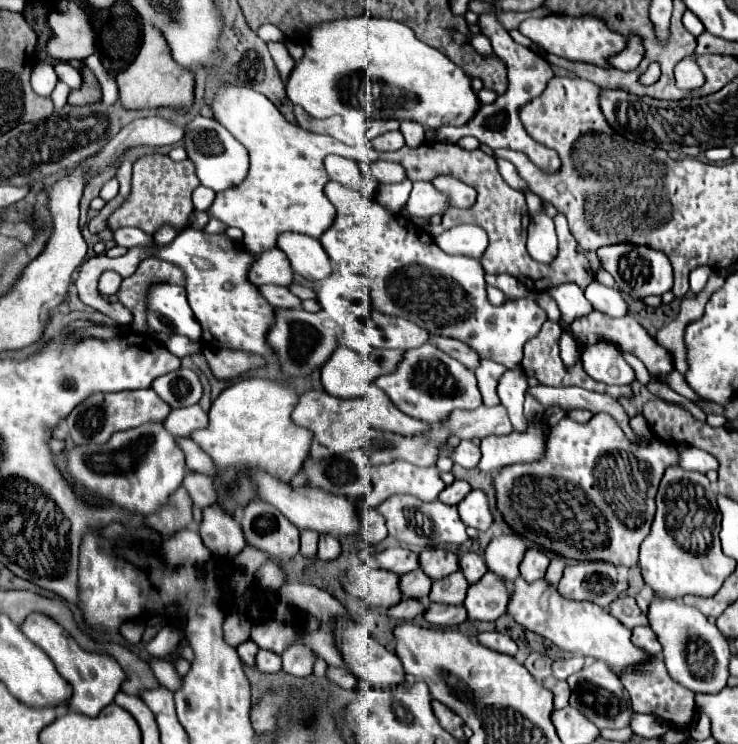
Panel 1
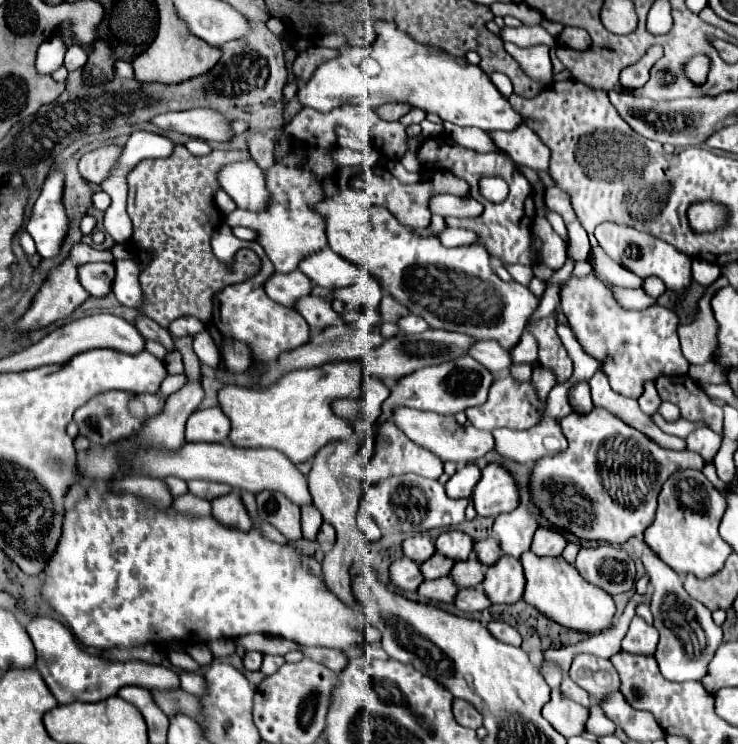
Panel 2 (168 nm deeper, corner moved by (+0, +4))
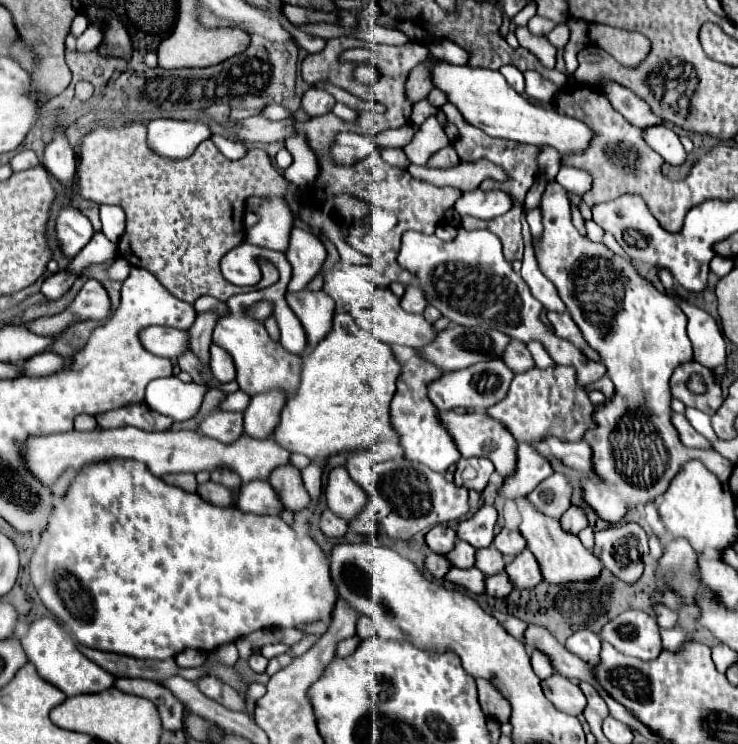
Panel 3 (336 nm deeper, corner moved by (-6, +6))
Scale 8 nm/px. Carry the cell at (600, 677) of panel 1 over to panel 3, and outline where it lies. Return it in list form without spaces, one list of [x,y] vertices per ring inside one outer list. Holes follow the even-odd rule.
[[[583,629],[579,633],[573,633],[567,639],[565,647],[571,653],[575,653],[579,659],[583,659],[585,663],[599,665],[599,661],[601,661],[601,639],[595,633],[587,631],[587,629]]]

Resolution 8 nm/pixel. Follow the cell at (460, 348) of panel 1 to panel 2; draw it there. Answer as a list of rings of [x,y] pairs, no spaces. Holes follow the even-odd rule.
[[[477,341],[471,347],[469,355],[473,359],[477,359],[481,365],[485,365],[491,373],[503,373],[505,369],[509,369],[513,365],[511,351],[501,349],[501,345],[493,343],[493,341]]]

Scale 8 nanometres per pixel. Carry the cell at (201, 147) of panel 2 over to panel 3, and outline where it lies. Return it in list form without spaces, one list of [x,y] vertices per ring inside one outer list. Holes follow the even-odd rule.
[[[219,137],[219,139],[215,141],[215,145],[219,147],[219,151],[221,151],[227,159],[239,159],[239,157],[243,157],[243,155],[247,153],[245,143],[229,141],[229,139],[225,139],[225,137]]]

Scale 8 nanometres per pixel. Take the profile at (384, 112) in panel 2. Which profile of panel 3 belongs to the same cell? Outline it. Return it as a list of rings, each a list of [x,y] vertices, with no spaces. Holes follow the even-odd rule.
[[[419,63],[415,69],[411,69],[407,83],[405,83],[405,95],[411,103],[419,103],[427,99],[429,91],[433,89],[431,81],[427,81],[427,73],[423,73],[423,63]]]

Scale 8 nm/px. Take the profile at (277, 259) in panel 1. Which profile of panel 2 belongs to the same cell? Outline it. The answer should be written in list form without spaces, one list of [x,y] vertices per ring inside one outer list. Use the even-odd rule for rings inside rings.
[[[293,271],[293,273],[287,273],[287,275],[281,275],[281,273],[275,273],[267,285],[265,285],[265,291],[267,295],[279,303],[279,305],[285,305],[289,309],[295,309],[297,307],[297,301],[301,297],[307,297],[311,295],[311,281],[309,277],[305,277],[301,271]]]

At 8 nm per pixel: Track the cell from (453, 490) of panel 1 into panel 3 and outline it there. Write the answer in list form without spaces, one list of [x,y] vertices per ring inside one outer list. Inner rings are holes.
[[[485,457],[461,459],[457,463],[457,471],[455,471],[455,485],[483,493],[483,489],[489,483],[491,473],[493,473],[493,465]]]

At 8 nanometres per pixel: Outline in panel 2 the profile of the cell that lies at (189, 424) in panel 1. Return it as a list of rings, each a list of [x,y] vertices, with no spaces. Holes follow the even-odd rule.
[[[219,407],[199,409],[187,419],[185,439],[205,443],[225,443],[229,437],[229,419]]]

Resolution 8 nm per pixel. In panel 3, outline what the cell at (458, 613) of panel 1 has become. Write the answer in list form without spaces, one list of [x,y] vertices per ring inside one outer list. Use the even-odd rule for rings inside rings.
[[[505,573],[487,577],[487,591],[485,591],[485,595],[489,595],[489,597],[505,597],[507,593],[511,593],[511,589],[513,589],[513,585],[507,581]]]

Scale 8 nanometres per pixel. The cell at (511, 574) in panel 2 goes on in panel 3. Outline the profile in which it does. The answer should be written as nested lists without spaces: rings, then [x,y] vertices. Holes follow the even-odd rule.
[[[529,549],[513,557],[513,561],[505,565],[505,573],[515,589],[533,589],[543,579],[539,573],[537,561]]]

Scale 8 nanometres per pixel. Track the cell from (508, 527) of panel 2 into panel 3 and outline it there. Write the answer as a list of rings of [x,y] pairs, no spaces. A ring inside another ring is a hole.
[[[555,473],[549,479],[545,479],[543,483],[539,483],[537,489],[527,495],[527,499],[531,501],[531,505],[535,505],[547,517],[559,519],[571,505],[569,503],[571,493],[573,493],[573,489],[567,483],[567,477],[561,473]]]

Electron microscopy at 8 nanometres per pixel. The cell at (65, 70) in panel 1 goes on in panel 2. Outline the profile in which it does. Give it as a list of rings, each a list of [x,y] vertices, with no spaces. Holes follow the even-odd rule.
[[[71,45],[71,47],[67,49],[67,55],[65,55],[65,67],[67,67],[69,71],[81,69],[81,67],[85,65],[85,61],[87,61],[87,51],[85,51],[81,45]]]

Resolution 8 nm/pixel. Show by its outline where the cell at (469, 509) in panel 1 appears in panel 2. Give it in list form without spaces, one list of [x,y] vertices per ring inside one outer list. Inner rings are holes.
[[[489,463],[473,491],[475,511],[481,517],[497,517],[519,507],[519,485],[501,463]]]

